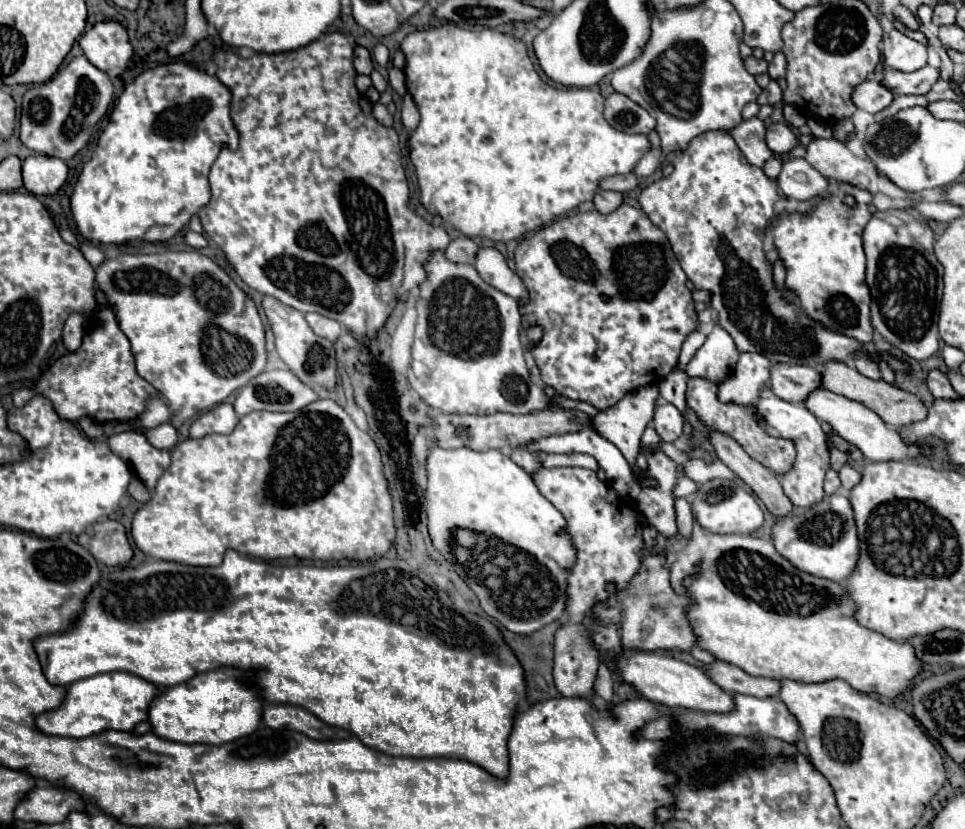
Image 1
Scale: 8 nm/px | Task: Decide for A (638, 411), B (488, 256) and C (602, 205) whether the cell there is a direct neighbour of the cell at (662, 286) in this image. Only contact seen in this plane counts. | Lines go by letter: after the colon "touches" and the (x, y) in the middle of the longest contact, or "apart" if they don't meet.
A: touches (627, 393)
B: touches (523, 285)
C: touches (608, 213)

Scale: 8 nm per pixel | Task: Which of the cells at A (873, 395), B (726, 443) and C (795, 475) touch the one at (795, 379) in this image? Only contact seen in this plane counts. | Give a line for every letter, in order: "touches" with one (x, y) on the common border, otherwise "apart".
A: touches (822, 378)
B: apart
C: touches (784, 399)

